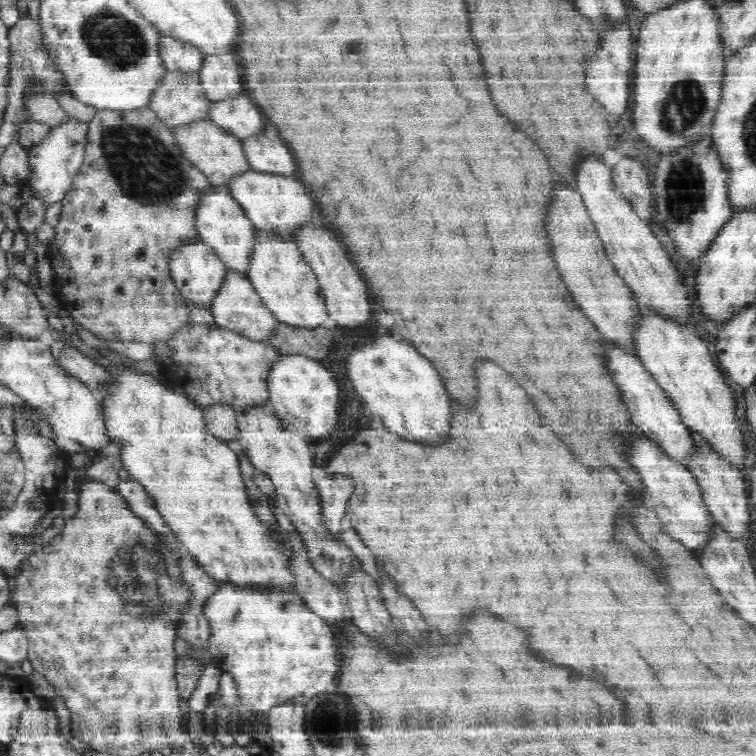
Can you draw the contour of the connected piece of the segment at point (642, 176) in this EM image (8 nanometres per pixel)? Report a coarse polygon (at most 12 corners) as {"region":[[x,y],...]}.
{"region":[[633,157],[615,165],[613,180],[644,219],[654,205],[648,168]]}

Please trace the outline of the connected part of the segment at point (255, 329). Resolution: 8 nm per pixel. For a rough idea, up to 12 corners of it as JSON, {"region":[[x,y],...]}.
{"region":[[229,271],[217,326],[267,342],[282,324],[251,280]]}

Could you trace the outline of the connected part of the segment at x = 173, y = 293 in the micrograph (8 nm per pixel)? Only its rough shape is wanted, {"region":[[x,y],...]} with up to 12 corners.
{"region":[[149,106],[98,110],[48,248],[111,342],[192,324],[214,184]]}

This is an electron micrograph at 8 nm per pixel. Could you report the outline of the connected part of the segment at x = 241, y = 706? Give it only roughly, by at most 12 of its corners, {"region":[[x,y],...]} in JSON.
{"region":[[220,584],[213,663],[241,738],[330,690],[340,642],[302,600]]}

